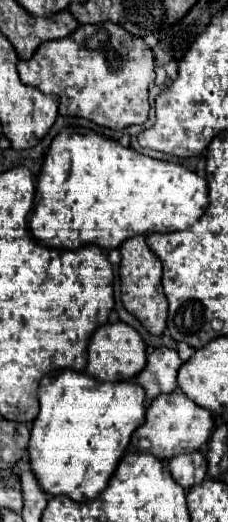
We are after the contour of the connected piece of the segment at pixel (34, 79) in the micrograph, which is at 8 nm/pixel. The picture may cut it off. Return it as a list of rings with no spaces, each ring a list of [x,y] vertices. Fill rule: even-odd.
[[[107,21],[107,23],[97,23],[97,25],[79,25],[77,31],[65,39],[45,41],[31,59],[17,63],[17,71],[25,85],[37,87],[41,93],[47,93],[47,95],[49,93],[59,95],[61,99],[59,115],[83,117],[101,127],[121,131],[129,125],[141,125],[147,121],[147,113],[149,113],[147,87],[155,79],[153,63],[155,63],[153,51],[145,45],[143,39]]]

